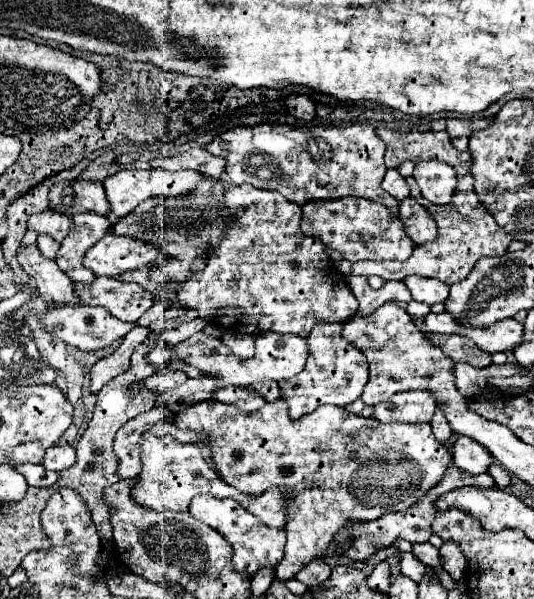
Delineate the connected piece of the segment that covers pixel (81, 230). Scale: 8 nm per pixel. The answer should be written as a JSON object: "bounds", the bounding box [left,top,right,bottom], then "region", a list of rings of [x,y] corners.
{"bounds":[56,214,110,286],"region":[[[76,214],[72,220],[76,224],[76,230],[60,246],[56,262],[72,282],[90,286],[96,276],[88,268],[84,268],[82,258],[84,258],[84,252],[100,236],[104,236],[104,230],[110,226],[110,220],[108,216],[96,216],[96,214]]]}

